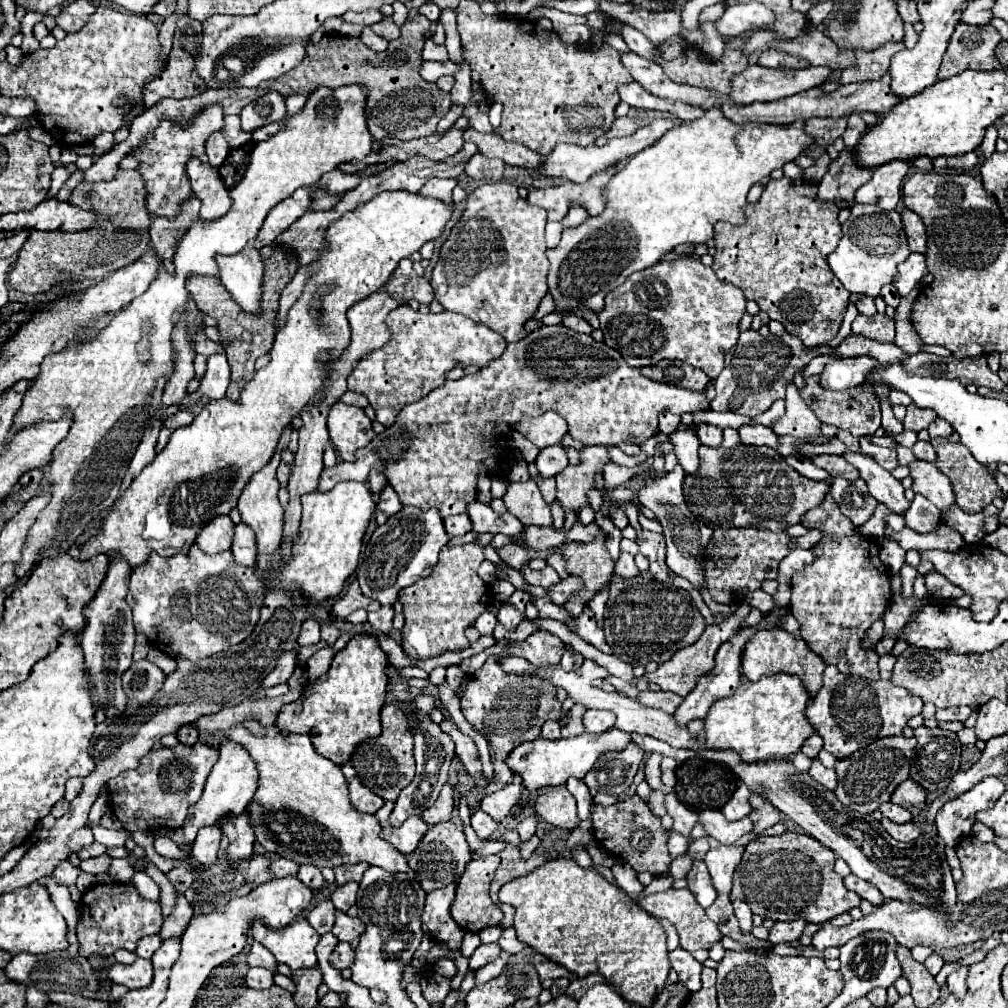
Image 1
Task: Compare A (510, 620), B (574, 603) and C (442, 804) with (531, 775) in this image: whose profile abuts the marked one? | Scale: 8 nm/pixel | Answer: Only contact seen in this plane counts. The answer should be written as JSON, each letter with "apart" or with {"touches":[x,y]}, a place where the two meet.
{"A":"apart","B":"apart","C":"apart"}

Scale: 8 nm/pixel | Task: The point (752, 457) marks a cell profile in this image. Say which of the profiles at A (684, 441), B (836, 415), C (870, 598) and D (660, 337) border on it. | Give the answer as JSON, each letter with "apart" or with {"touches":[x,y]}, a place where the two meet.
{"A":{"touches":[698,462]},"B":"apart","C":{"touches":[813,507]},"D":"apart"}

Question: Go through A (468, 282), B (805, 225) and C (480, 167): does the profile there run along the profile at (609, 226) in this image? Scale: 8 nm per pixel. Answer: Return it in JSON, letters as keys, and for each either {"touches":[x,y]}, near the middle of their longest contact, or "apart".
{"A":{"touches":[548,270]},"B":{"touches":[729,222]},"C":"apart"}

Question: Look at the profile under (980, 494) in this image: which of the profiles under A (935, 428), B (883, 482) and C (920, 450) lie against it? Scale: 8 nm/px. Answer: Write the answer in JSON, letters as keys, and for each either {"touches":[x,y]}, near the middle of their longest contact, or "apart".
{"A":{"touches":[942,436]},"B":"apart","C":{"touches":[934,450]}}

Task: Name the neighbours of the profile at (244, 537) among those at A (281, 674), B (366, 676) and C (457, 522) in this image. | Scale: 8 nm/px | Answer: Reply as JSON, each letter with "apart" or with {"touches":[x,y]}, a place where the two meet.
{"A":"apart","B":"apart","C":"apart"}

